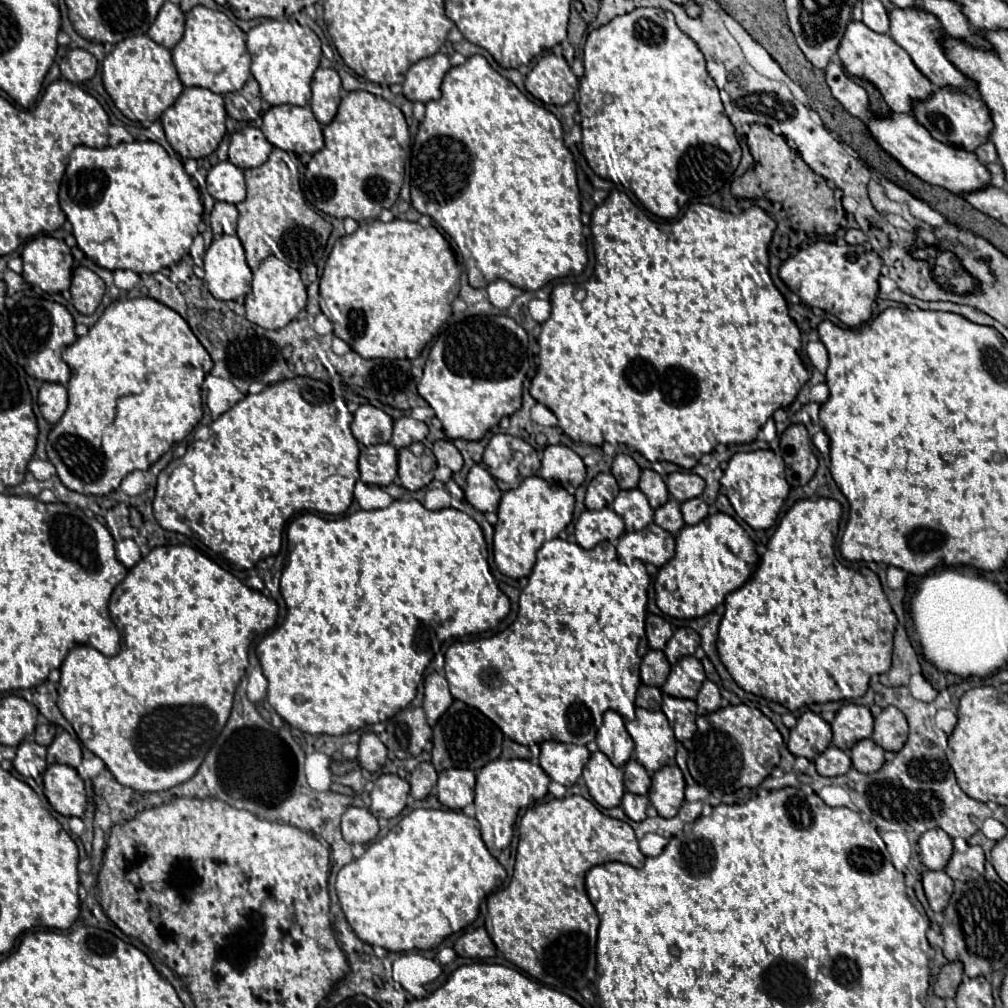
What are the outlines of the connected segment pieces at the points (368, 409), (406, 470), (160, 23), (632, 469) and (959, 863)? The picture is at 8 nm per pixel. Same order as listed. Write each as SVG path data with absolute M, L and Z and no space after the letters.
M360 405L354 413L352 433L366 447L388 443L392 437L392 419L374 405Z
M422 442L412 443L398 451L398 477L400 485L408 491L418 491L433 479L435 458Z
M166 1L162 5L156 21L148 29L148 37L166 49L174 49L184 35L184 23L186 23L186 19L184 19L180 5Z
M616 455L612 463L612 475L616 477L620 489L634 489L638 487L640 479L640 467L630 455Z
M974 845L968 847L966 853L954 851L946 865L946 873L952 879L958 881L976 881L980 875L984 875L984 851L982 847Z

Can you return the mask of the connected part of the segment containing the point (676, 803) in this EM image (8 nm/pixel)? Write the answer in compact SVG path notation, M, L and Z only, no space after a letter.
M666 765L652 775L652 787L648 799L656 807L660 817L674 817L684 803L684 777L676 765Z

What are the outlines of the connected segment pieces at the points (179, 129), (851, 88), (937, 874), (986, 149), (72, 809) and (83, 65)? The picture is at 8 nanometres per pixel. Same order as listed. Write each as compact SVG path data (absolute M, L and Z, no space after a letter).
M186 87L182 91L182 95L176 99L176 103L162 113L160 123L164 127L168 143L182 159L190 159L190 157L202 159L216 151L216 147L220 145L220 141L226 133L224 99L222 99L222 95L216 95L202 87Z
M830 63L826 67L826 85L832 91L832 97L840 101L840 105L854 117L866 119L868 115L868 95L864 87L854 83L844 75L844 69L840 63Z
M924 871L922 883L932 911L942 913L952 897L952 879L944 871Z
M988 141L988 143L986 143L986 145L982 145L980 149L976 149L976 155L979 161L985 165L998 162L996 147L994 147L994 143L992 143L992 141Z
M48 765L44 773L44 793L50 805L64 817L82 817L86 809L84 781L68 765Z
M70 49L66 55L66 63L70 67L70 81L72 83L82 83L94 77L96 73L96 59L84 49Z

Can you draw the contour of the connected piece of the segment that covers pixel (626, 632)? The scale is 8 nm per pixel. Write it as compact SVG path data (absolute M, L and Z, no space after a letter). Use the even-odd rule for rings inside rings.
M552 539L546 541L540 551L538 551L538 559L536 565L532 569L532 575L528 579L526 589L520 595L520 611L518 611L518 619L502 633L492 635L492 637L482 637L482 639L474 639L474 641L456 641L448 651L446 651L446 679L450 685L450 693L454 699L476 707L480 713L484 713L488 719L492 719L500 731L510 737L512 741L520 743L520 745L532 745L534 743L542 743L542 741L560 741L560 743L574 743L574 745L586 745L590 741L594 741L596 731L602 725L602 715L612 709L618 711L624 719L632 719L635 717L635 699L636 691L640 687L640 661L642 657L648 653L648 639L646 639L646 589L648 583L646 579L638 579L632 575L632 571L618 559L616 549L604 541L600 545L596 545L594 549L586 551L582 547L578 547L576 543L570 541L562 541L562 539ZM558 623L566 623L564 631L558 631Z

